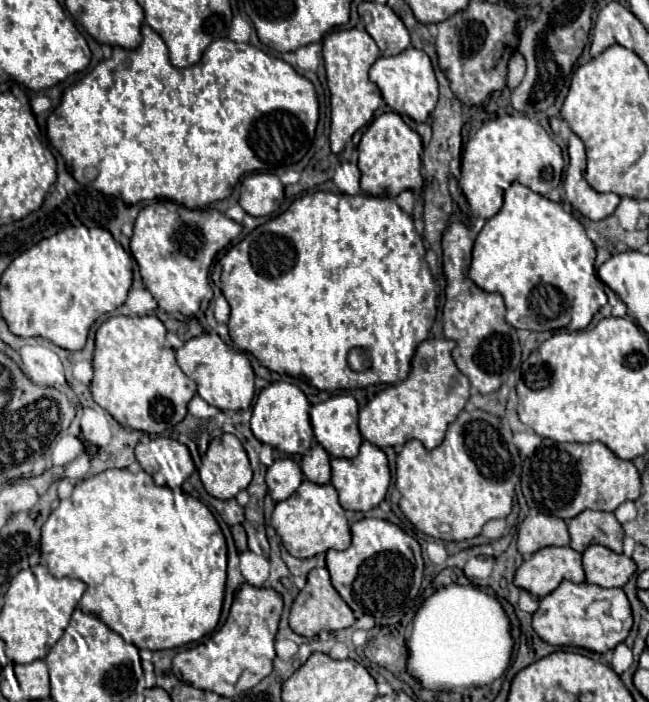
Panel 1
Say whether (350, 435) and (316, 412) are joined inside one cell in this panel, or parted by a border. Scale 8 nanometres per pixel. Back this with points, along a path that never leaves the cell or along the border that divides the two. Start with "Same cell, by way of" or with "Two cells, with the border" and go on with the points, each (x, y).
Same cell, by way of (348, 436)

